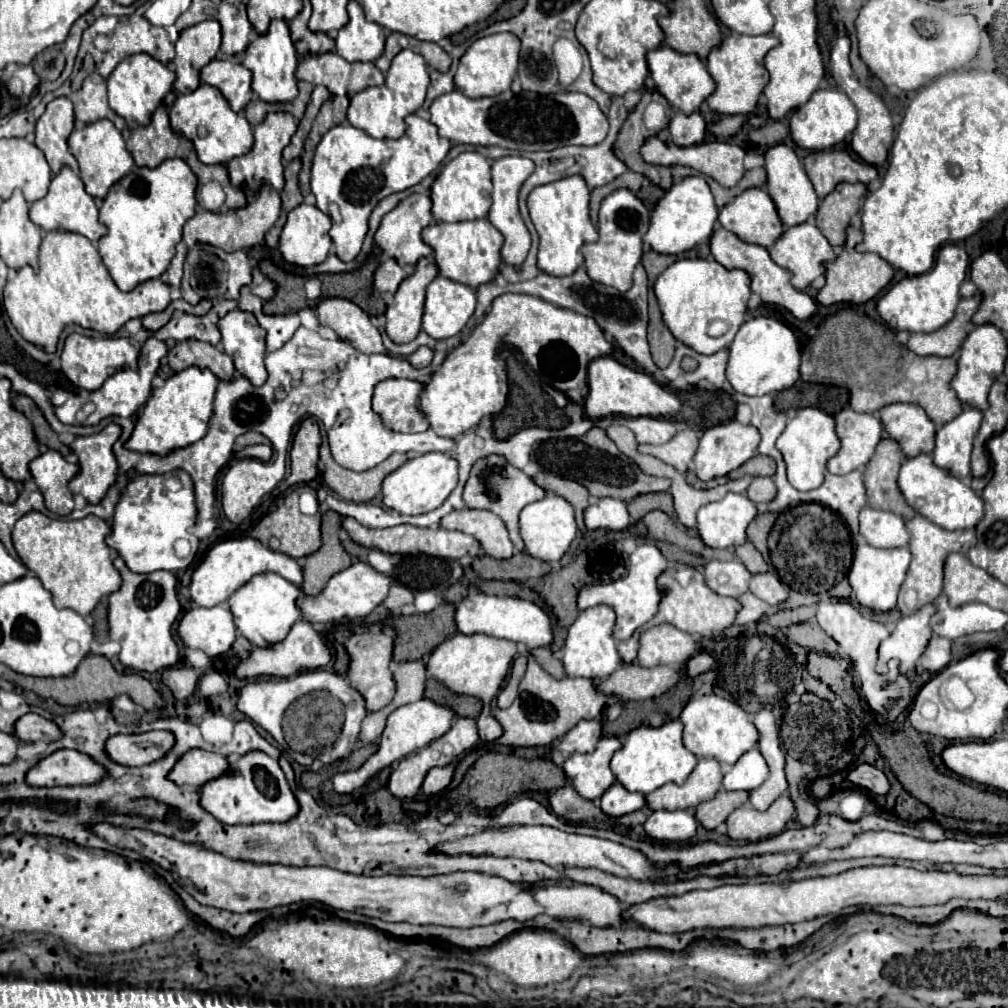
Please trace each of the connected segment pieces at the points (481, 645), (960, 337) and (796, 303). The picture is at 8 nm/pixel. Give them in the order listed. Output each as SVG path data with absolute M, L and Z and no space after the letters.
M456 634L448 640L444 640L432 654L428 660L428 672L438 678L444 686L448 686L452 692L458 694L470 694L476 696L484 702L484 710L477 718L477 726L479 738L482 742L493 741L502 734L502 726L498 724L498 720L490 714L490 702L492 698L498 694L508 668L517 653L517 644L519 642L510 642L510 640L500 640L488 634Z
M982 296L962 298L950 324L930 334L912 334L908 348L918 356L954 356L968 336L966 326L972 322L972 316L976 314L980 302Z
M716 228L716 230L714 230L714 236L710 238L710 250L712 250L714 258L716 258L724 268L728 268L728 270L730 270L730 268L742 268L742 270L746 270L746 272L750 274L750 278L752 278L752 292L756 292L764 302L768 302L768 304L778 304L778 306L790 310L792 316L798 318L798 320L802 320L802 322L806 322L806 320L810 320L812 316L818 314L818 304L816 304L816 300L814 300L812 296L808 296L806 292L796 290L796 288L790 284L792 274L790 274L788 270L780 268L780 266L770 258L770 254L768 254L766 248L762 248L762 246L758 246L758 244L748 244L748 242L740 240L736 234L732 234L732 232L724 230L724 228Z

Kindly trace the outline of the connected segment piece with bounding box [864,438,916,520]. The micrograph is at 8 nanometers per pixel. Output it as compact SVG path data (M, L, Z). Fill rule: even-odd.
M884 438L864 470L864 484L868 504L872 508L898 512L904 520L916 516L916 510L908 506L906 498L898 488L898 470L904 462L902 448L896 440Z

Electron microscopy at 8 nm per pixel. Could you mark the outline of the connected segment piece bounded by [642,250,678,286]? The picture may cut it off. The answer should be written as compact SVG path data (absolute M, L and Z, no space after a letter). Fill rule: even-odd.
M654 250L646 252L646 254L642 256L642 264L644 264L646 272L648 272L648 282L650 282L650 286L652 286L654 280L656 280L670 264L674 264L676 260L678 260L678 256L664 256L664 254L658 254L658 252L654 252Z

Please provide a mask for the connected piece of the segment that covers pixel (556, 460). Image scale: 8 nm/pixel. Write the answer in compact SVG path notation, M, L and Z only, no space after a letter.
M592 428L588 434L580 438L562 438L562 440L546 440L538 446L538 464L556 476L570 478L576 482L582 482L592 496L598 498L616 498L622 502L630 502L636 496L648 494L648 492L662 492L670 488L670 480L656 478L644 474L638 464L634 464L628 456L624 456L616 444L608 438L608 434L602 428Z

